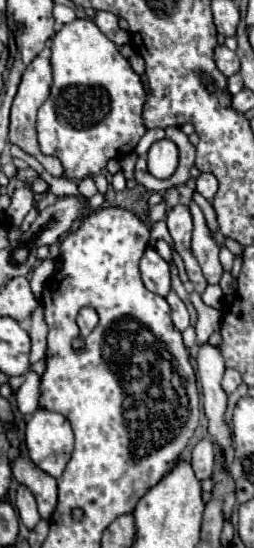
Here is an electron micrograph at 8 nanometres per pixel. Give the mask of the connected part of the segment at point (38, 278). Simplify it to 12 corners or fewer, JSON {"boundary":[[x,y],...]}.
{"boundary":[[44,259],[32,273],[30,285],[40,299],[44,281],[54,273],[54,261]]}

